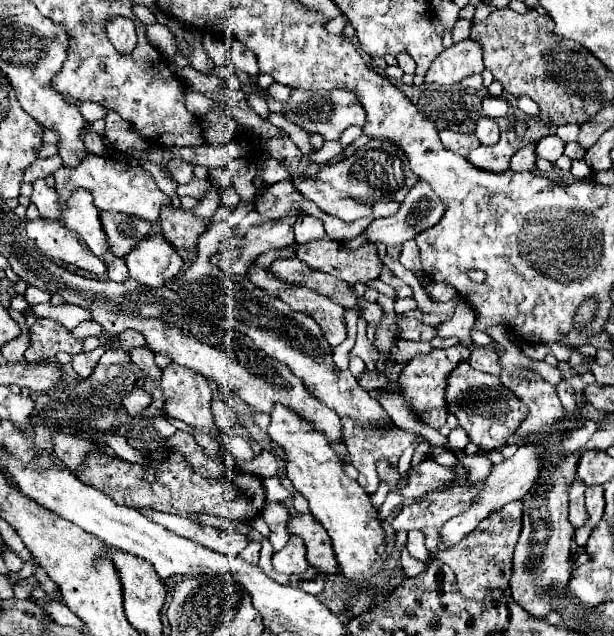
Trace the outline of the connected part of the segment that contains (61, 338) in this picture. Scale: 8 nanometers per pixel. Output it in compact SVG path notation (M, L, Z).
M38 319L34 327L40 327L40 333L30 329L30 347L24 353L24 361L28 363L46 363L58 351L66 351L70 355L82 353L82 341L74 339L70 331L52 319Z

